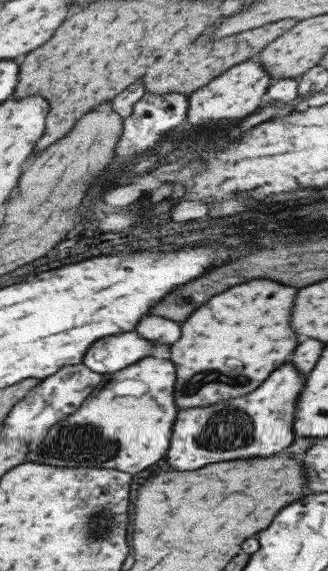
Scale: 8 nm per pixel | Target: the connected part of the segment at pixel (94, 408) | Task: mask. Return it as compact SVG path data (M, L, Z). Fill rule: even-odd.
M153 357L139 359L113 373L102 373L96 389L87 395L79 408L49 427L43 439L33 439L33 445L28 443L27 461L63 467L111 467L125 473L143 471L167 451L178 412L173 403L173 383L173 363ZM97 417L103 417L103 421Z

